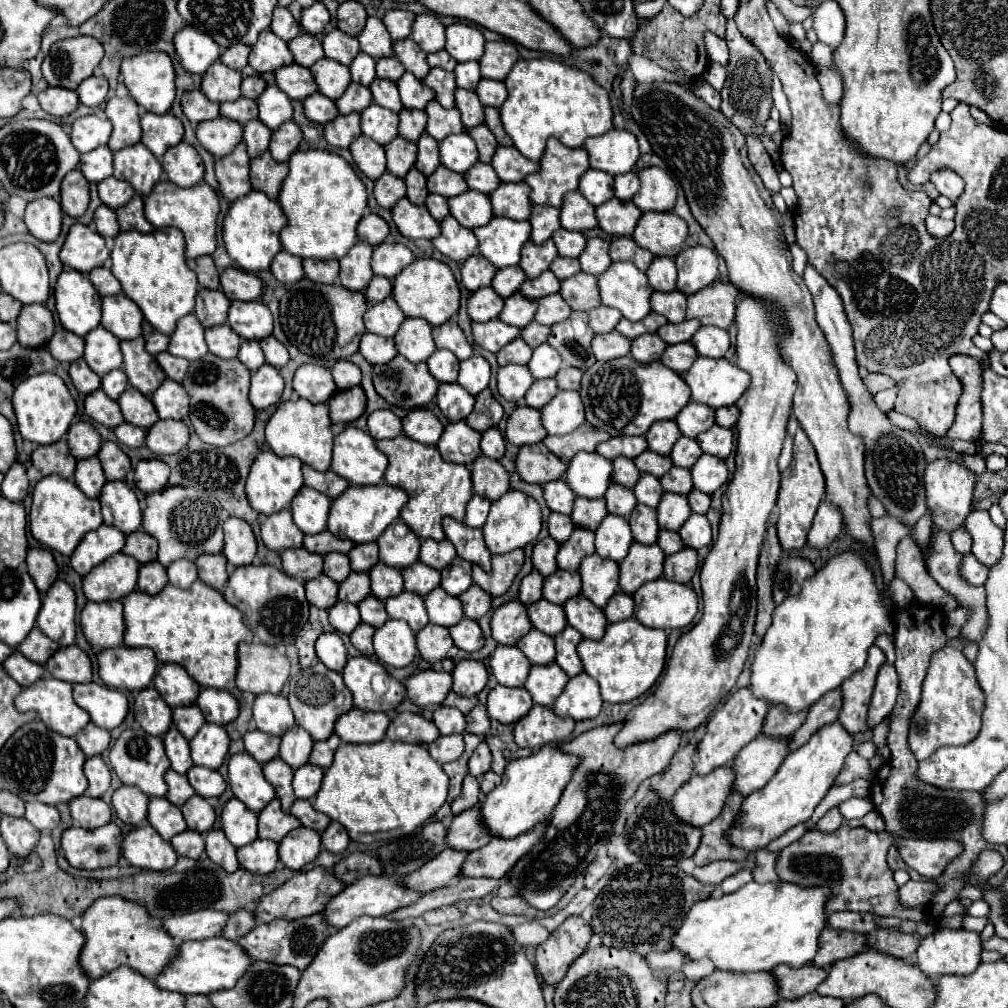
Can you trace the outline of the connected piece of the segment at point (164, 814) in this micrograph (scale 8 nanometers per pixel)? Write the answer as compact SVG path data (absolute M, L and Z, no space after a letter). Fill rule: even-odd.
M151 798L147 820L165 840L171 840L175 834L187 830L181 810L173 806L167 798Z

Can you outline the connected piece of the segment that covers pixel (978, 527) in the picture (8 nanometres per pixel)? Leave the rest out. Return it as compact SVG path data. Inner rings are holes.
M973 510L965 520L965 528L973 538L973 556L981 564L993 566L1001 558L1003 530L993 524L987 510Z

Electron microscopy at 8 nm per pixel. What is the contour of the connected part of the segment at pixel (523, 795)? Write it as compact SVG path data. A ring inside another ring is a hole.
M543 746L539 752L509 762L503 782L481 800L481 822L493 838L515 838L543 824L561 798L565 782L569 782L579 758L563 754L555 746Z

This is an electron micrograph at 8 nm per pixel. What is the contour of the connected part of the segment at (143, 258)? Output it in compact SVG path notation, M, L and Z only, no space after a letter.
M165 228L153 230L149 234L137 230L119 232L111 260L111 272L121 282L123 292L137 302L137 306L143 310L143 316L163 334L173 334L177 322L185 314L193 312L199 284L195 272L185 262L185 240L181 230Z

